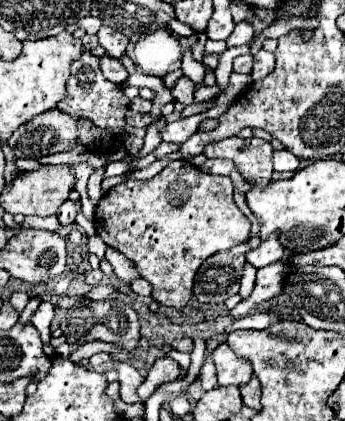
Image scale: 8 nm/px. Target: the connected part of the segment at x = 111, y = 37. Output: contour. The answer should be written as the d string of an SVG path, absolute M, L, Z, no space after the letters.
M102 26L100 32L98 32L98 40L100 40L100 46L106 50L106 54L110 58L120 58L128 46L128 36L124 36L122 32L110 28L110 26Z

